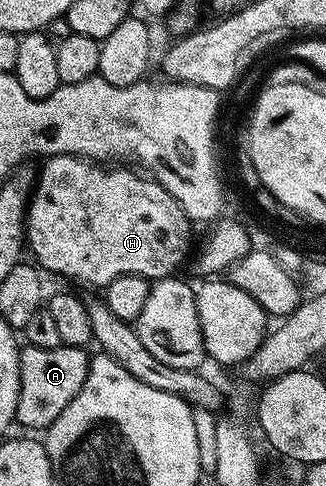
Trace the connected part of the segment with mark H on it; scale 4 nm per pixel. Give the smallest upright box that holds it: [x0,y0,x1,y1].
[25,154,192,288]

